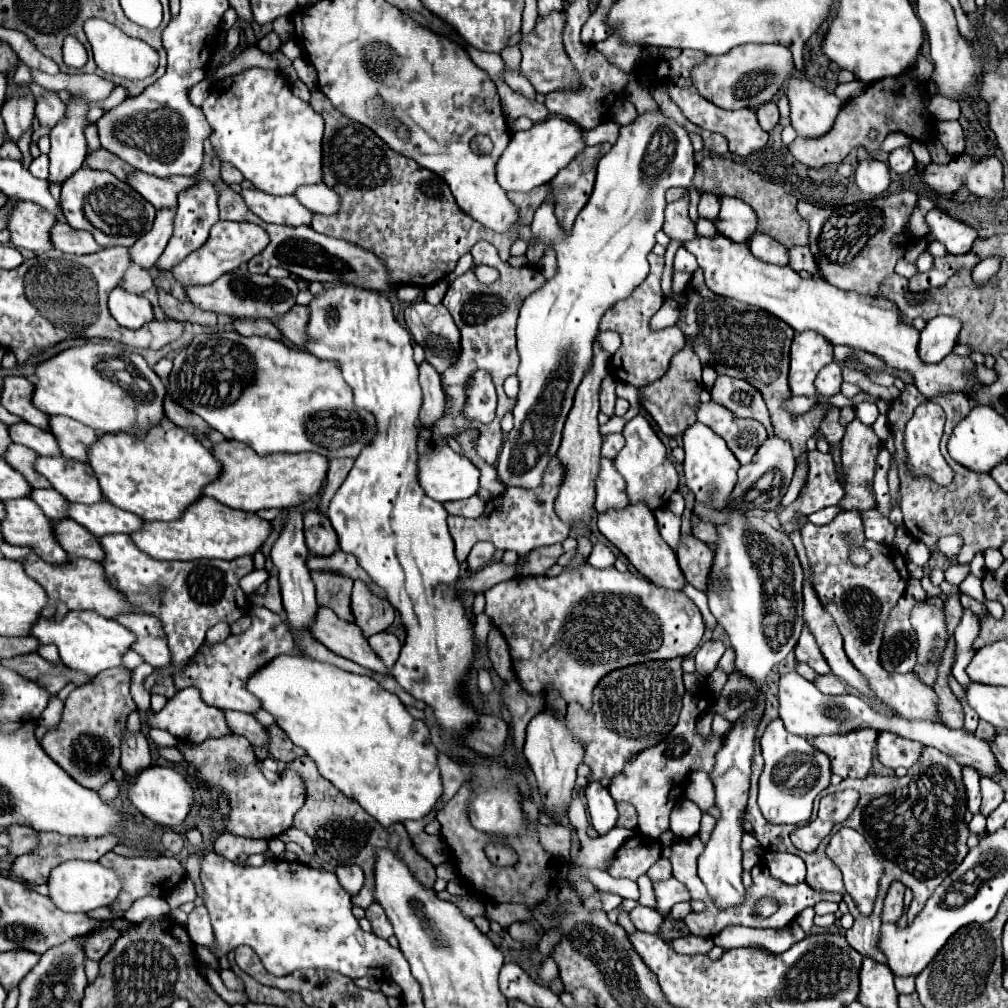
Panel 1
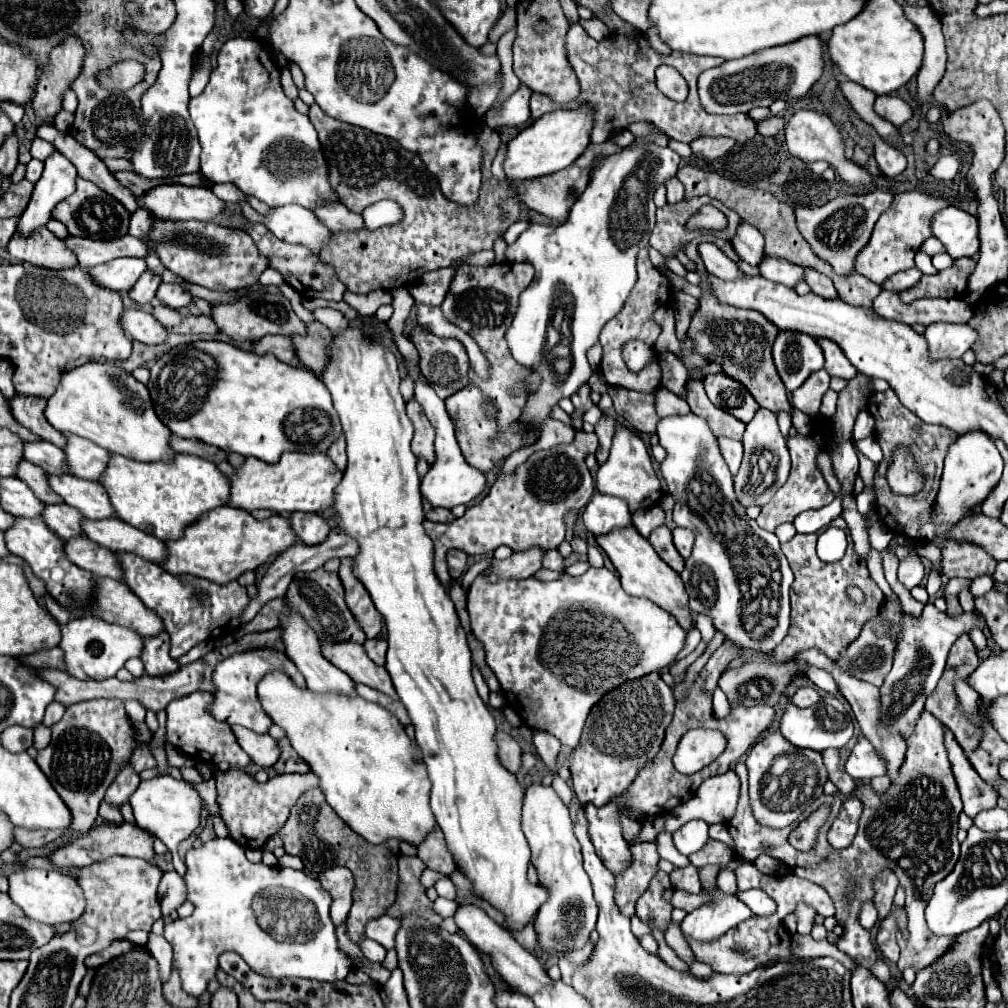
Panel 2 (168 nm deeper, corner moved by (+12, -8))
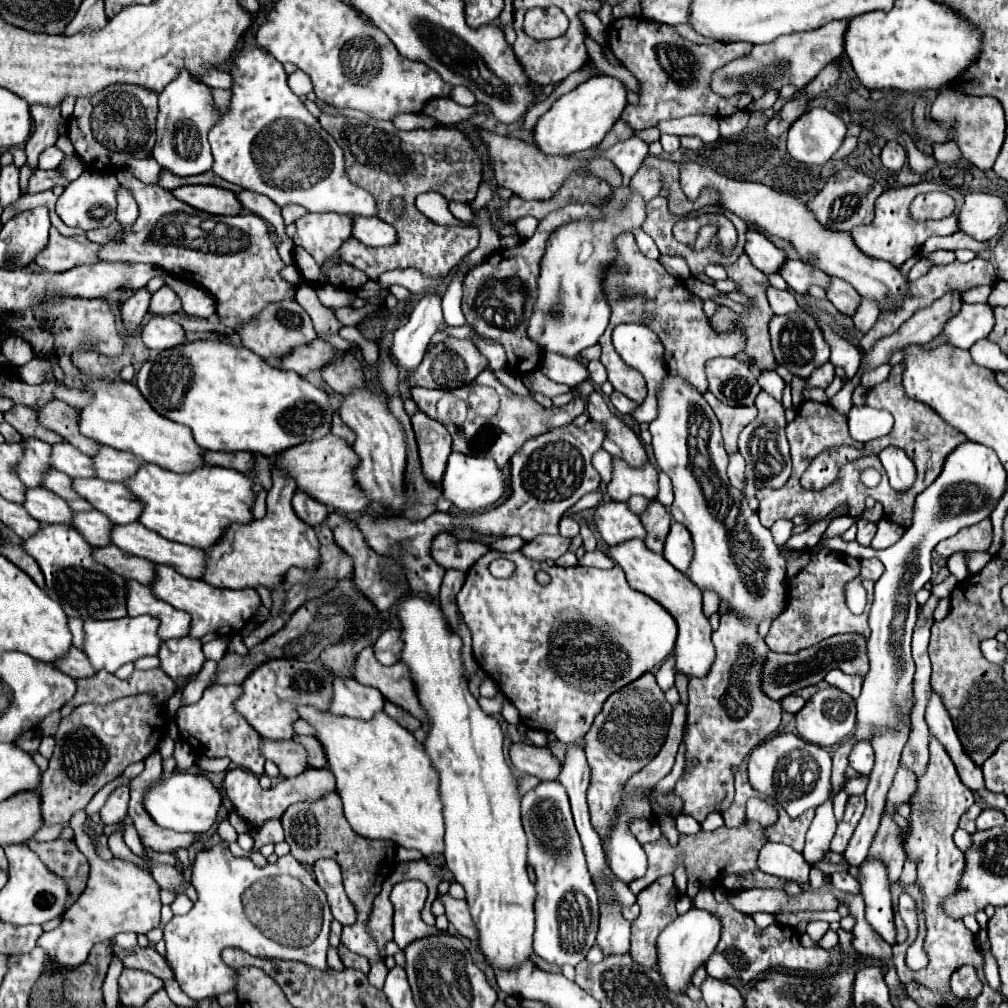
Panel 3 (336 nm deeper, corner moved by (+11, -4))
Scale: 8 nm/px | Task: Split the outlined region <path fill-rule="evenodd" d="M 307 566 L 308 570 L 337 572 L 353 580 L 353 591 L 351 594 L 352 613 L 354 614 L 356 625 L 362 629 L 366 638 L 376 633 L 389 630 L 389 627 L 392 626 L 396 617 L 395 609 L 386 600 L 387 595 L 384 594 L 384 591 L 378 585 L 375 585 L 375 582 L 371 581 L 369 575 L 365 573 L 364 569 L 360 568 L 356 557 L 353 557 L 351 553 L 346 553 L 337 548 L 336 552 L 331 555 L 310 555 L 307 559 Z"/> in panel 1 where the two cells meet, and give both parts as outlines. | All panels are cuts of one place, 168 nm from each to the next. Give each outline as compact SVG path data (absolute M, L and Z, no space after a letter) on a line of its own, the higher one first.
M337 548L336 552L327 556L310 555L307 559L307 566L308 570L331 571L350 577L352 580L362 579L366 581L370 590L373 591L375 595L379 595L385 599L387 598L384 591L382 591L378 585L375 585L375 582L371 581L364 569L360 568L360 564L356 561L356 557L353 557L351 553L346 553L339 548Z
M362 579L353 580L351 608L355 623L366 638L389 630L396 617L392 605L385 598L375 595Z

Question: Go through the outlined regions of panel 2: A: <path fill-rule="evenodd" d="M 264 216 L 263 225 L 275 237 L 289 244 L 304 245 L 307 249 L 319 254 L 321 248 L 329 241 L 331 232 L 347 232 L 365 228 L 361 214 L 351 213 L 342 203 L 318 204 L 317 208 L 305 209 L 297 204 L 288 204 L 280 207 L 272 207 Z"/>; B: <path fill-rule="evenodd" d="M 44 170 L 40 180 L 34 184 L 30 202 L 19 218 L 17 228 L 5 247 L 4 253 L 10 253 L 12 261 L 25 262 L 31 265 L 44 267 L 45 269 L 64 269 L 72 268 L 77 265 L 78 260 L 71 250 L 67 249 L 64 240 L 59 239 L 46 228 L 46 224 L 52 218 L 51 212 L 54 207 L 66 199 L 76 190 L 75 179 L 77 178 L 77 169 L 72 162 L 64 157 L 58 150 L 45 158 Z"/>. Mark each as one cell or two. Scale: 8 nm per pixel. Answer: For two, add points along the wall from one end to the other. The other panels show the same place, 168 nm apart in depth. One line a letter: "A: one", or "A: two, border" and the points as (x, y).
A: two, border (311, 210), (320, 221), (330, 232)
B: two, border (45, 226), (41, 225), (26, 233), (17, 228)

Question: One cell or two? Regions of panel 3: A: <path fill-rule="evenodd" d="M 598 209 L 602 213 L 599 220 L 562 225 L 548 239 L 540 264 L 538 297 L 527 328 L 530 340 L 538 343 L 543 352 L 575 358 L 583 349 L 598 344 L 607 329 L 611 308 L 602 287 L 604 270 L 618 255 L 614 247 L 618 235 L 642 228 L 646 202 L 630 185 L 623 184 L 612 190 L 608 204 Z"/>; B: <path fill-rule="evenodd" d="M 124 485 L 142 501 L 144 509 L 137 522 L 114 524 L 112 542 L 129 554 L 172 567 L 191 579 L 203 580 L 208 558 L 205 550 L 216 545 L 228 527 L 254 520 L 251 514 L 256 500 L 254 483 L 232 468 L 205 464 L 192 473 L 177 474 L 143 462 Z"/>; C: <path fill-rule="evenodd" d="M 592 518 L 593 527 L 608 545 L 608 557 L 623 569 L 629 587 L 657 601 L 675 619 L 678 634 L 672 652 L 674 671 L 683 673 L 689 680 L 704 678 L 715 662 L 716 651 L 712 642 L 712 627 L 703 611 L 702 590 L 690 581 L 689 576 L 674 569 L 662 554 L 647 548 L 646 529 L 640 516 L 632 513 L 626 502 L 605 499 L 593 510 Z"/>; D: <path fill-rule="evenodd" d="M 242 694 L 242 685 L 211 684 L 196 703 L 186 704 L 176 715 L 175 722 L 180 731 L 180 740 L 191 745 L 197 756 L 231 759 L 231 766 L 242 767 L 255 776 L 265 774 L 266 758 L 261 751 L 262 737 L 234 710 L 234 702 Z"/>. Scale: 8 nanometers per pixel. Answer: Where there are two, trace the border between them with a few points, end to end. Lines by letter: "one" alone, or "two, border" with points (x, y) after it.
A: one
B: two, border (137, 520), (146, 528), (158, 532), (165, 538), (204, 550)
C: two, border (644, 542), (640, 539), (632, 538), (608, 548)
D: one

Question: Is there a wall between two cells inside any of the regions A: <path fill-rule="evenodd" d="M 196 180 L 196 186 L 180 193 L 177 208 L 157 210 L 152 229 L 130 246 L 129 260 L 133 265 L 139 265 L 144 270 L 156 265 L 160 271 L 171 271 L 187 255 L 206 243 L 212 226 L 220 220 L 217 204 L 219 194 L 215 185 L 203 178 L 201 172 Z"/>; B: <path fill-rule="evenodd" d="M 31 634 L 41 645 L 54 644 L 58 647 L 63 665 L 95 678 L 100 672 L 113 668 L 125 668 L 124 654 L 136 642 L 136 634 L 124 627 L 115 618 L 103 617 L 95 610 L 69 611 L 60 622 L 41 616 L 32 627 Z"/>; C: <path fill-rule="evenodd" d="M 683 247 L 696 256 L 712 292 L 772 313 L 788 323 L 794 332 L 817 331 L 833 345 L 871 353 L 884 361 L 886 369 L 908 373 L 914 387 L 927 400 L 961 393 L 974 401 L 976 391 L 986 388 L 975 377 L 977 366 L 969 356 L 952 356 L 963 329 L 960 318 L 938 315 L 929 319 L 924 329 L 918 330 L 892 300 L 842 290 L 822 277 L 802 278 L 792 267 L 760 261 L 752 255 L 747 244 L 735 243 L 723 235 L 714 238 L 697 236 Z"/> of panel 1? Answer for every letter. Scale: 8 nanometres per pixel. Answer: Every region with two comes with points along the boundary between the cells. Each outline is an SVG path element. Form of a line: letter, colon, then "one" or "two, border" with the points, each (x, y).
A: two, border (177, 208), (172, 222), (171, 234), (163, 251), (157, 258), (156, 264)
B: one
C: two, border (921, 330), (917, 349), (918, 355), (925, 362), (938, 362), (944, 357), (951, 356)

